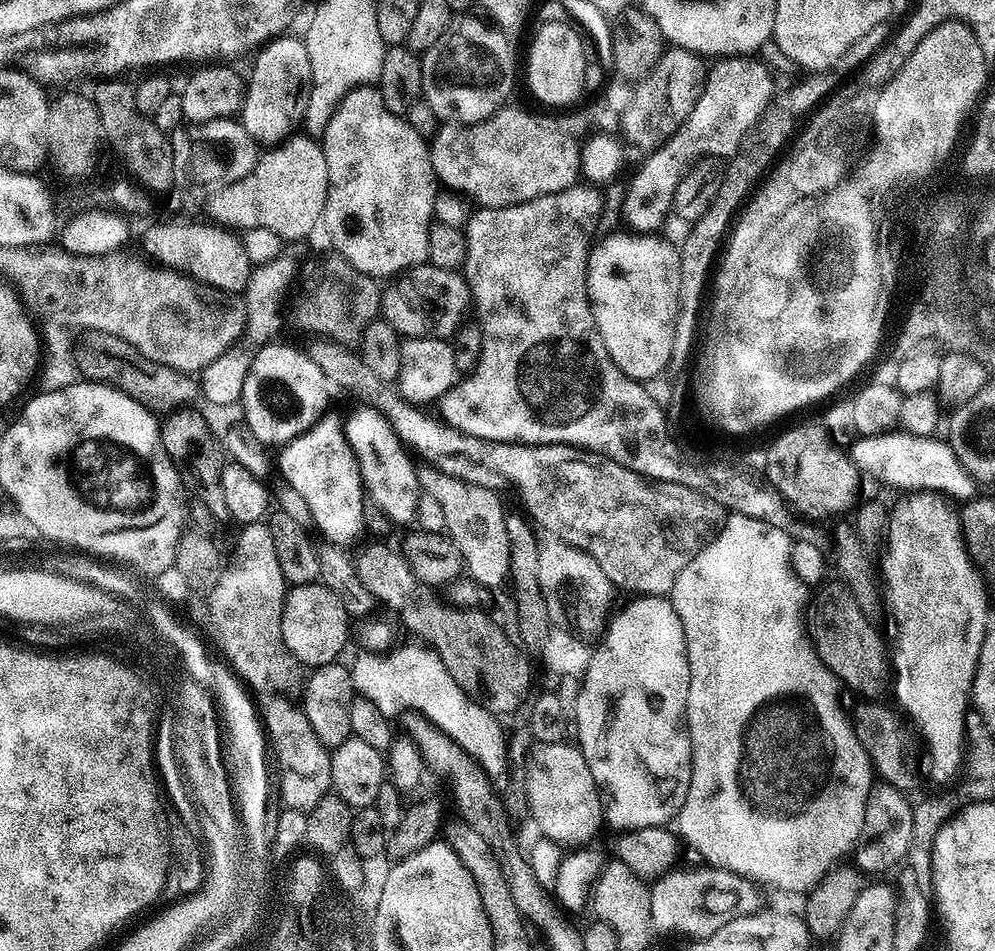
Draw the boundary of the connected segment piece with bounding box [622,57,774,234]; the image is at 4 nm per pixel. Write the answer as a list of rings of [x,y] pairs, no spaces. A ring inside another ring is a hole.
[[[727,57],[713,64],[716,65],[713,68],[711,65],[707,71],[703,92],[686,122],[662,147],[653,149],[647,155],[649,157],[626,186],[622,216],[637,233],[659,231],[666,214],[669,215],[672,209],[674,190],[689,168],[697,160],[724,160],[739,151],[773,99],[772,78],[765,63],[754,58]]]

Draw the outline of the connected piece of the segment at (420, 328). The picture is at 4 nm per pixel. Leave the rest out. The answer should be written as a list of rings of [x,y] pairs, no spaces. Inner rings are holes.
[[[423,263],[411,269],[410,274],[401,274],[391,281],[389,288],[383,289],[380,297],[382,318],[401,337],[433,336],[435,340],[448,340],[455,337],[465,314],[472,304],[472,293],[464,296],[464,287],[468,281],[460,284],[464,279],[459,271],[451,272],[430,263]]]

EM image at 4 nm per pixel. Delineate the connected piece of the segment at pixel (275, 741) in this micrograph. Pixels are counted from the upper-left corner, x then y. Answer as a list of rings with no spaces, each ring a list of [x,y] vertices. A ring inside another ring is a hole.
[[[280,697],[265,699],[260,706],[262,727],[266,733],[271,751],[276,751],[276,764],[280,767],[280,794],[284,808],[293,808],[307,813],[323,796],[329,795],[332,788],[332,754],[314,734],[310,718],[306,718],[303,707],[297,706],[291,699],[280,704]]]

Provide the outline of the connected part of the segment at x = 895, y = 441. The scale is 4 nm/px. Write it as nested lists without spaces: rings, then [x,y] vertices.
[[[903,430],[884,432],[880,436],[860,436],[850,447],[856,467],[865,473],[873,472],[892,488],[905,488],[905,493],[938,492],[956,502],[971,500],[977,495],[978,484],[958,462],[954,450],[936,436],[915,436]]]

